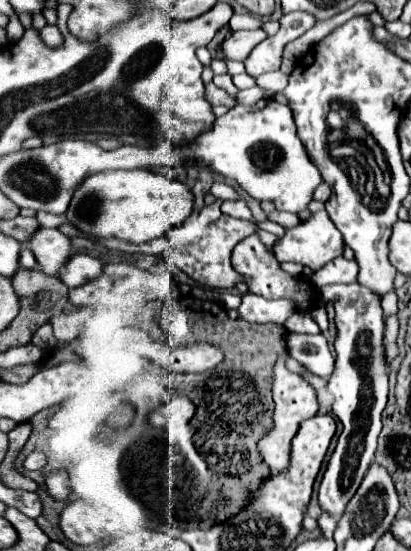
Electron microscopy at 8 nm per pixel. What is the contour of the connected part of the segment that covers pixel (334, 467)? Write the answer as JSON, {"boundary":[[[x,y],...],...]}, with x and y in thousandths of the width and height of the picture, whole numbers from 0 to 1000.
{"boundary":[[[873,515],[786,519],[786,523],[776,523],[776,537],[791,548],[810,548],[810,555],[820,563],[820,570],[815,570],[815,592],[820,592],[815,639],[820,639],[820,650],[815,650],[815,672],[800,686],[800,711],[815,722],[810,748],[835,770],[835,784],[820,799],[820,809],[800,831],[796,853],[791,853],[781,882],[776,882],[776,915],[800,933],[830,936],[835,922],[844,918],[854,900],[869,893],[888,857],[898,853],[898,846],[908,838],[908,824],[917,813],[917,791],[927,784],[927,748],[942,733],[942,682],[946,682],[946,657],[942,657],[937,624],[932,624],[937,581],[932,581],[932,566],[927,566],[927,544],[917,537],[903,537],[903,530],[893,530],[893,523],[883,523]]]}

